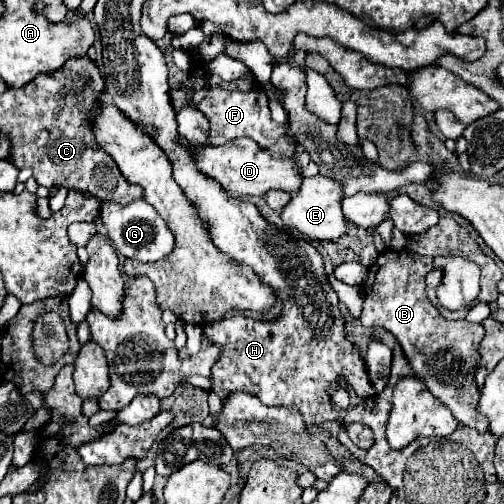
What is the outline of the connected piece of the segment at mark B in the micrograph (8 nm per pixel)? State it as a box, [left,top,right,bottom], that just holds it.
[363,251,487,431]

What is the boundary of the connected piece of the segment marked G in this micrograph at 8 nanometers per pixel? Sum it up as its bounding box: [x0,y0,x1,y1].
[101,201,175,263]

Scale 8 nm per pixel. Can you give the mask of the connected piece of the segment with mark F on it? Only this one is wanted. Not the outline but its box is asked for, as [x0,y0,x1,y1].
[197,87,287,149]

